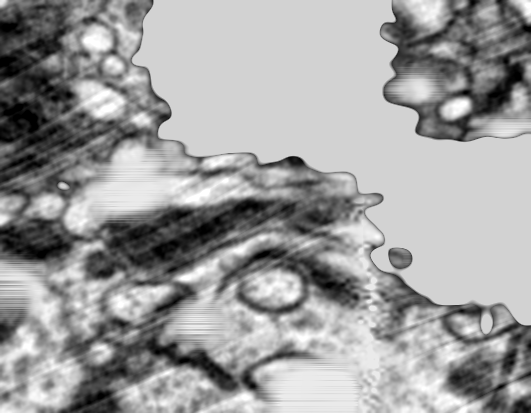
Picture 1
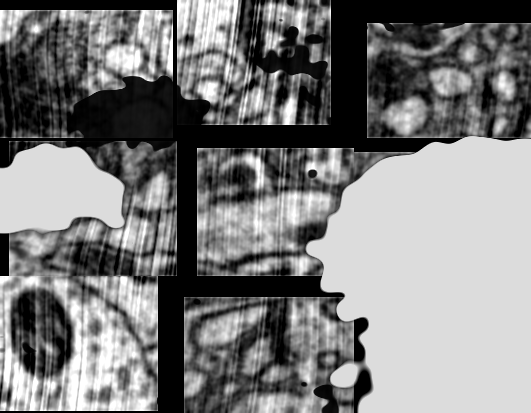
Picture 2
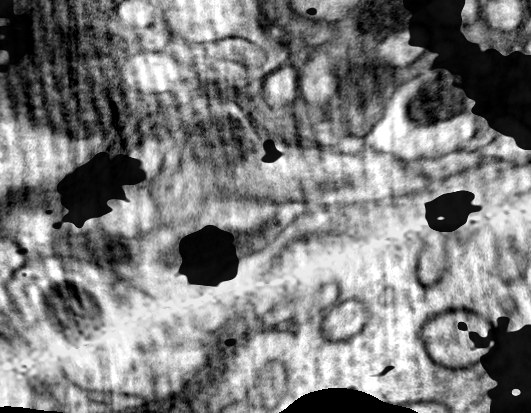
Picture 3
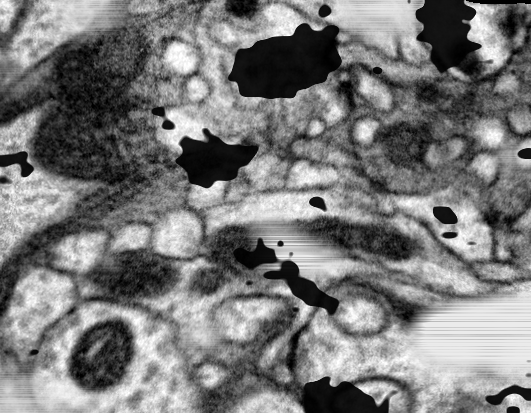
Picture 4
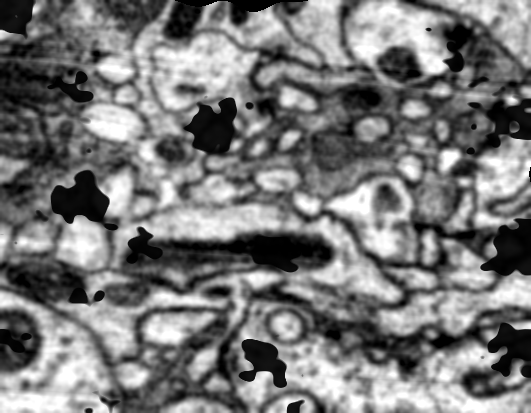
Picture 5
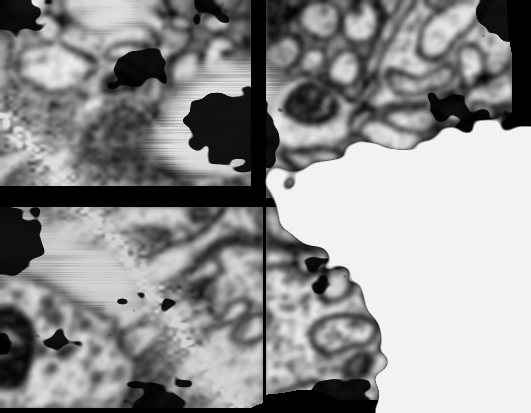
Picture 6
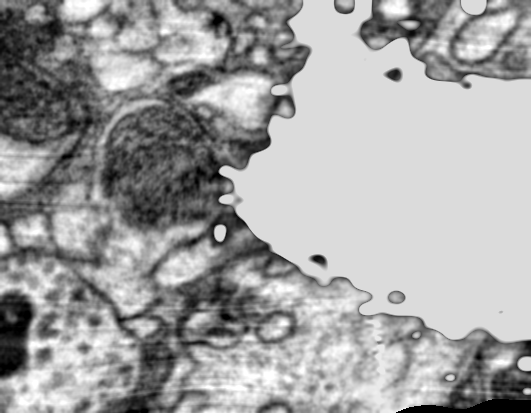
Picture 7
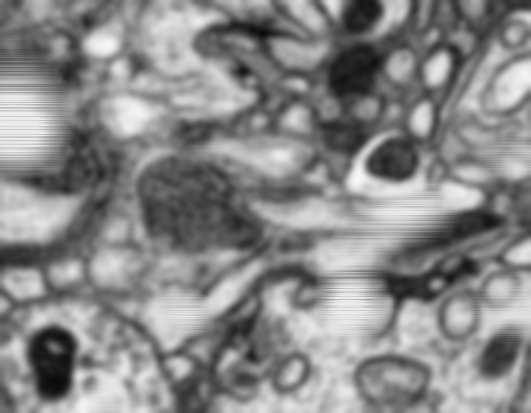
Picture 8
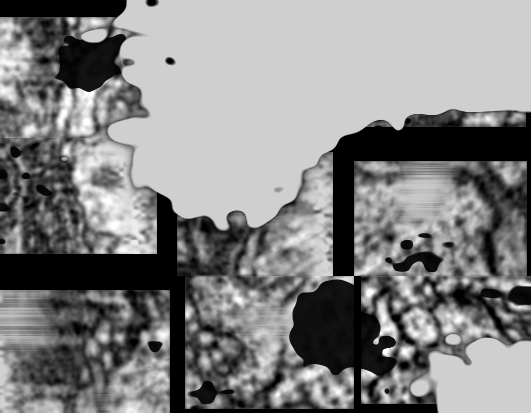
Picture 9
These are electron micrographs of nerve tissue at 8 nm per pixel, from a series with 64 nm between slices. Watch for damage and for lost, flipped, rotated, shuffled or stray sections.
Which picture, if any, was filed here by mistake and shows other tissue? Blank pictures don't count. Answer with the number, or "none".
9

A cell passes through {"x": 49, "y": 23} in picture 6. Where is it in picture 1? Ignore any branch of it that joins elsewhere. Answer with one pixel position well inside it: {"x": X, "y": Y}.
{"x": 112, "y": 65}

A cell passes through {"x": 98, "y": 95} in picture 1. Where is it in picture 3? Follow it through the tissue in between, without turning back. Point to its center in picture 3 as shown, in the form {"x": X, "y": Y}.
{"x": 158, "y": 72}

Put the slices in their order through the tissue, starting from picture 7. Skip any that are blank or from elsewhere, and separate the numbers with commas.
7, 8, 6, 3, 2, 5, 4, 1

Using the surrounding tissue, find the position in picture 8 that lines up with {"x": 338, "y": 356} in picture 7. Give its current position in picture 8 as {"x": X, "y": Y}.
{"x": 345, "y": 399}

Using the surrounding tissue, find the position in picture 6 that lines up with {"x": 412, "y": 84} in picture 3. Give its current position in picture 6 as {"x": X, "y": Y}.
{"x": 290, "y": 87}

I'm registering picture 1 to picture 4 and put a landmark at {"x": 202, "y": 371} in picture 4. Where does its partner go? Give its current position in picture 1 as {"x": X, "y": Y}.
{"x": 95, "y": 347}

